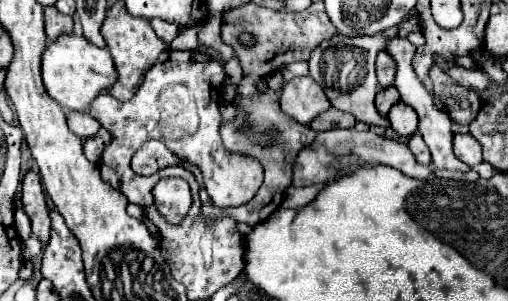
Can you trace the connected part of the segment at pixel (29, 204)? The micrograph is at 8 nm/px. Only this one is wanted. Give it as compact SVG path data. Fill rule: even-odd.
M30 167L22 179L22 203L32 221L32 233L46 245L50 235L50 215L46 195L40 183L40 173L36 167Z

